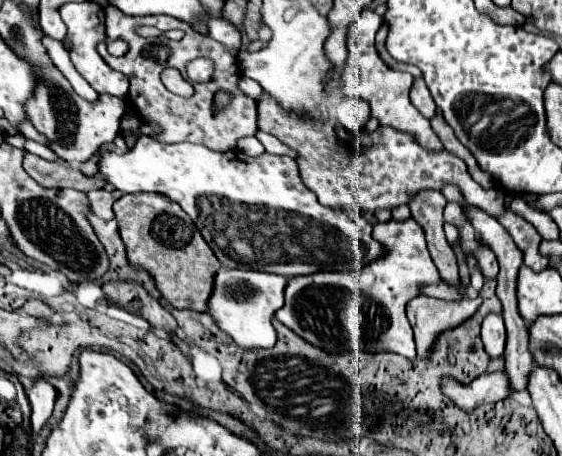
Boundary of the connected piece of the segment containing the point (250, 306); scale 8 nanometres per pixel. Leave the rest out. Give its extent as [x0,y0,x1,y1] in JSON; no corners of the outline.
[210,270,288,348]

